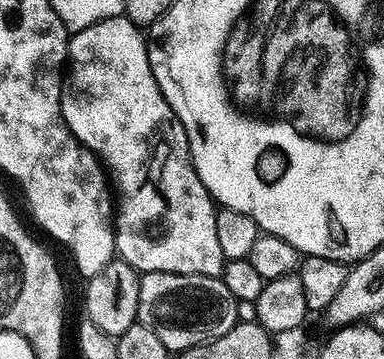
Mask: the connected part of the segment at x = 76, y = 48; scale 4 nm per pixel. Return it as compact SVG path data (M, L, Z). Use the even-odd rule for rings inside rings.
M126 16L89 24L89 28L70 35L67 43L67 62L69 65L65 70L65 85L63 97L59 99L59 107L65 124L73 132L75 139L82 144L84 150L92 150L95 153L95 157L105 167L113 183L114 193L115 190L119 193L117 209L123 214L123 224L121 236L115 236L115 246L121 246L118 257L130 266L137 264L137 272L156 270L220 277L225 259L221 252L221 243L217 240L217 206L205 184L201 184L191 162L191 149L187 143L185 128L173 112L169 100L165 100L153 76L144 31L130 22ZM155 190L165 192L169 204L167 226L171 232L163 242L149 242L137 238L137 228L141 226L143 210L155 210Z

